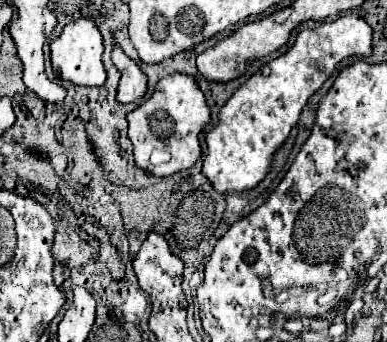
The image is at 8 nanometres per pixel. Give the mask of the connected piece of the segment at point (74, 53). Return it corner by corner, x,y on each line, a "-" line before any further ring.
81,17
73,23
69,23
63,33
51,41
51,63
53,71
75,85
87,85
87,87
99,87
105,83
105,67
101,61
103,55
103,37
101,31
97,29
95,21
89,17

